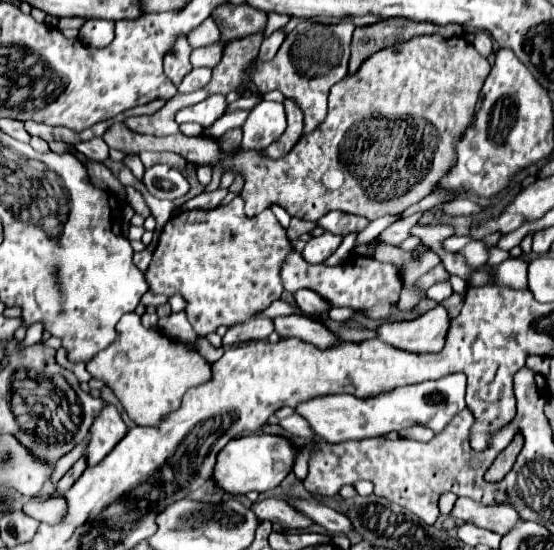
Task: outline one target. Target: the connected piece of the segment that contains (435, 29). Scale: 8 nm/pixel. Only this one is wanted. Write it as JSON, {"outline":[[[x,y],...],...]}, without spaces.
{"outline":[[[388,18],[374,26],[356,28],[352,38],[352,56],[348,72],[354,74],[362,66],[362,62],[368,60],[378,50],[384,50],[388,46],[406,42],[422,34],[440,34],[444,38],[452,38],[452,36],[464,36],[464,28],[460,24],[436,26],[432,22],[412,22],[406,18]]]}

